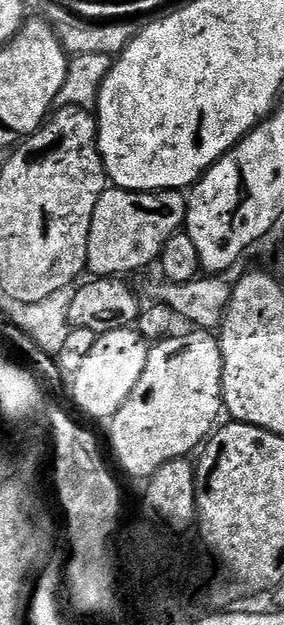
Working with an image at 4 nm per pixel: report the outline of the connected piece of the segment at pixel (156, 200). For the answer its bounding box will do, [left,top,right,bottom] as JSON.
[87,186,188,278]

